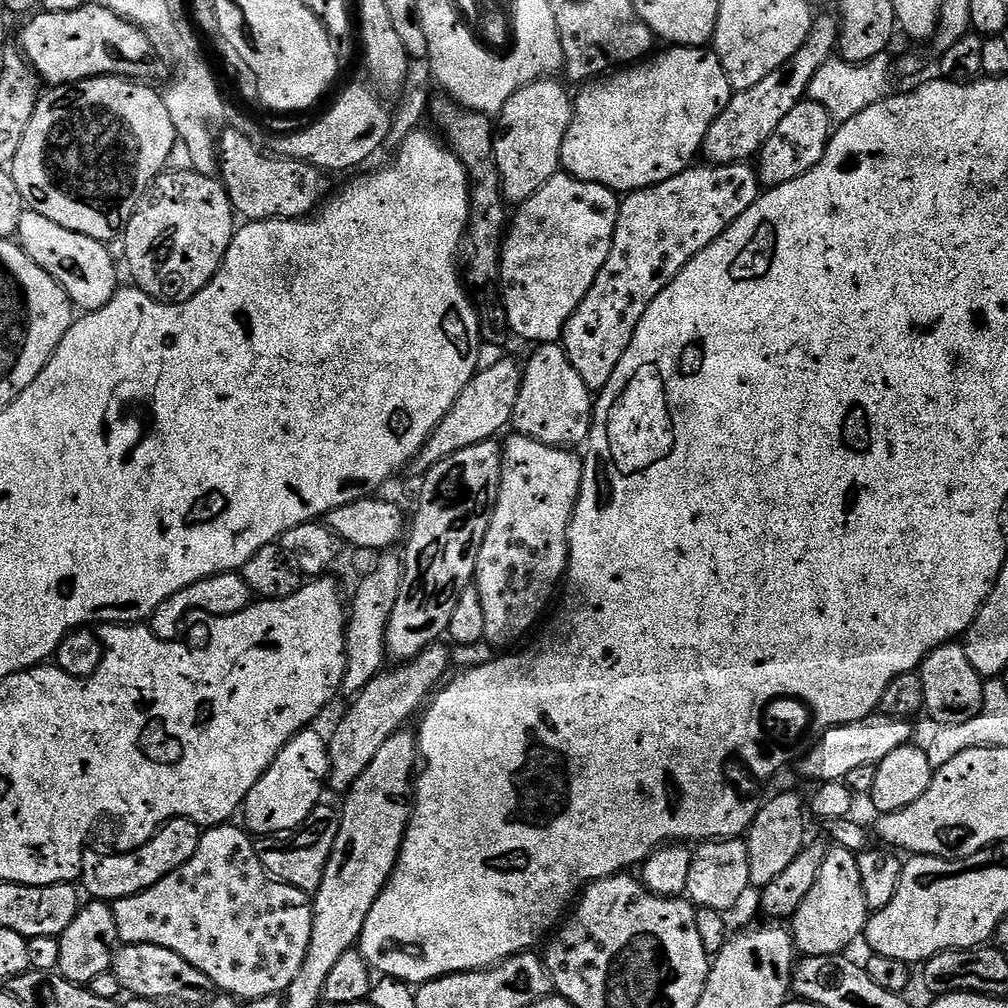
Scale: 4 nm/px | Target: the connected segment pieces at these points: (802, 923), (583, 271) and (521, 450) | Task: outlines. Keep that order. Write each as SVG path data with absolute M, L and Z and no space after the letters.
M829 847L826 862L818 870L818 878L810 894L802 898L802 906L790 917L792 943L797 953L804 956L838 956L847 953L848 947L864 935L868 924L868 903L866 894L862 894L862 874L858 874L856 853Z
M558 174L554 178L550 178L550 182L546 182L546 186L542 186L542 190L538 190L530 199L524 201L515 209L504 237L504 249L500 252L500 282L498 285L502 293L508 327L513 337L521 336L524 340L533 340L533 345L536 346L551 344L563 337L564 328L568 325L568 319L572 317L574 310L578 310L582 298L586 298L586 294L590 294L590 286L594 286L594 278L598 278L598 270L602 270L602 266L606 266L606 258L612 249L612 239L614 238L614 230L620 213L620 202L621 197L617 193L611 192L606 186L586 182L576 176Z
M512 434L508 441L502 444L502 478L500 479L500 489L496 499L496 508L492 511L490 526L486 530L486 538L482 542L482 550L478 550L478 562L476 563L476 579L474 587L482 598L482 611L486 617L486 630L484 640L492 643L496 650L508 650L516 644L532 627L536 624L536 619L544 612L544 607L553 600L561 587L562 581L568 570L568 527L572 521L572 515L576 509L576 503L580 497L580 487L584 477L584 462L579 455L575 456L575 451L557 447L555 444L543 444L529 436Z

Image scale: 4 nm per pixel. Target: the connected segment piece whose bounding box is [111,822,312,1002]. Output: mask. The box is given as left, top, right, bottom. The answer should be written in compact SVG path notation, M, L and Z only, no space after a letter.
M229 822L207 829L186 866L178 866L162 882L130 898L111 901L111 906L120 944L166 946L166 950L182 954L190 966L202 970L223 995L243 1002L280 996L298 978L298 970L306 962L306 950L310 950L312 900L309 893L275 880L262 866L253 837L243 827L234 825Z

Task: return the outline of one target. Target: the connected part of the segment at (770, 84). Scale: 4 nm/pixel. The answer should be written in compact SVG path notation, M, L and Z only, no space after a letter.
M817 15L812 22L812 32L806 38L804 45L787 60L778 70L774 70L758 86L750 86L750 90L737 92L732 101L714 118L710 130L706 130L706 138L702 156L710 164L739 164L748 162L759 153L763 144L778 130L778 125L794 106L805 99L810 86L810 78L818 74L818 66L833 59L838 48L840 25L837 17Z

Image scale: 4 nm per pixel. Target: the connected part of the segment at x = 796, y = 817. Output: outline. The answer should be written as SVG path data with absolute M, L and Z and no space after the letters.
M780 792L777 796L769 795L760 805L760 812L754 818L754 822L748 827L746 843L750 854L750 885L753 889L762 890L804 848L806 837L804 837L804 812L806 816L806 800L796 792Z

